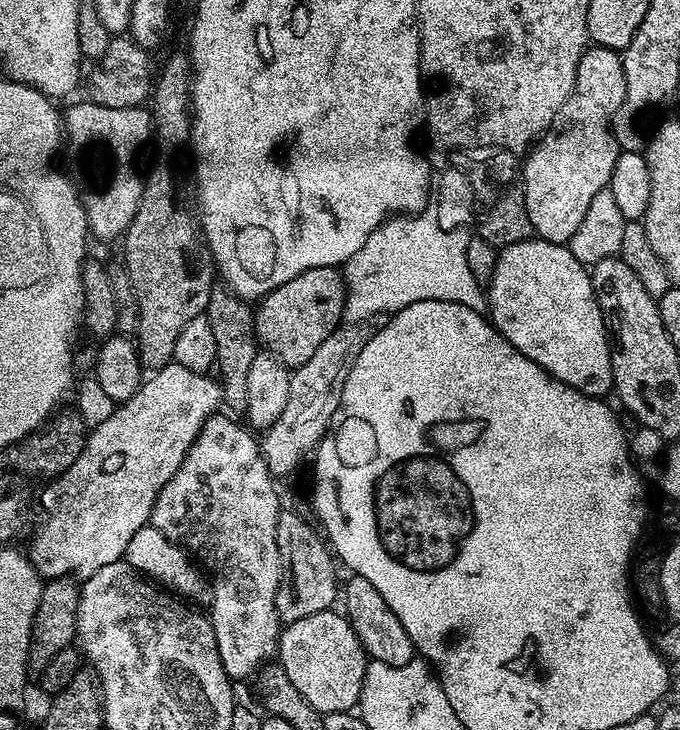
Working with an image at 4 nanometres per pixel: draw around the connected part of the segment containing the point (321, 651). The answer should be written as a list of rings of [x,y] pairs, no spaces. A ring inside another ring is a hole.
[[[336,610],[310,614],[310,618],[298,618],[298,622],[284,624],[278,641],[278,663],[286,678],[294,682],[298,694],[314,706],[318,713],[351,712],[359,705],[362,682],[370,663],[364,654],[364,647],[358,642],[354,630],[348,624],[348,617]]]

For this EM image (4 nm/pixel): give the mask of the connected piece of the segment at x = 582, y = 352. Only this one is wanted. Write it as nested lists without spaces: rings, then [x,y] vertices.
[[[529,238],[499,249],[492,281],[486,286],[487,315],[507,340],[530,362],[542,366],[558,382],[566,382],[588,396],[607,397],[612,388],[612,350],[610,333],[604,325],[604,315],[594,298],[594,286],[589,269],[563,244]]]

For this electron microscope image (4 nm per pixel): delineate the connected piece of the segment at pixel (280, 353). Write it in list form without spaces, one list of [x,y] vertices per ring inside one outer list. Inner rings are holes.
[[[318,266],[314,270],[306,270],[298,278],[290,278],[290,282],[278,286],[259,301],[260,308],[258,306],[255,309],[256,340],[283,364],[288,365],[289,369],[302,367],[306,362],[310,362],[314,350],[318,350],[318,346],[322,346],[322,342],[330,338],[332,331],[341,327],[344,320],[345,291],[344,273],[339,267]]]

